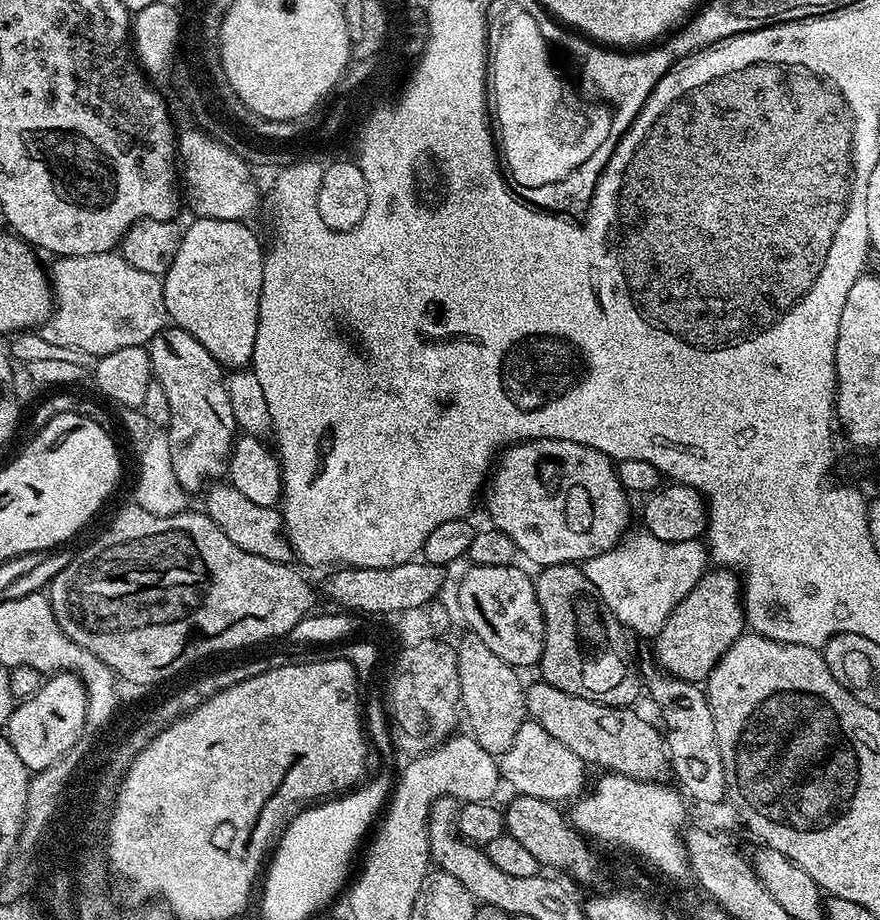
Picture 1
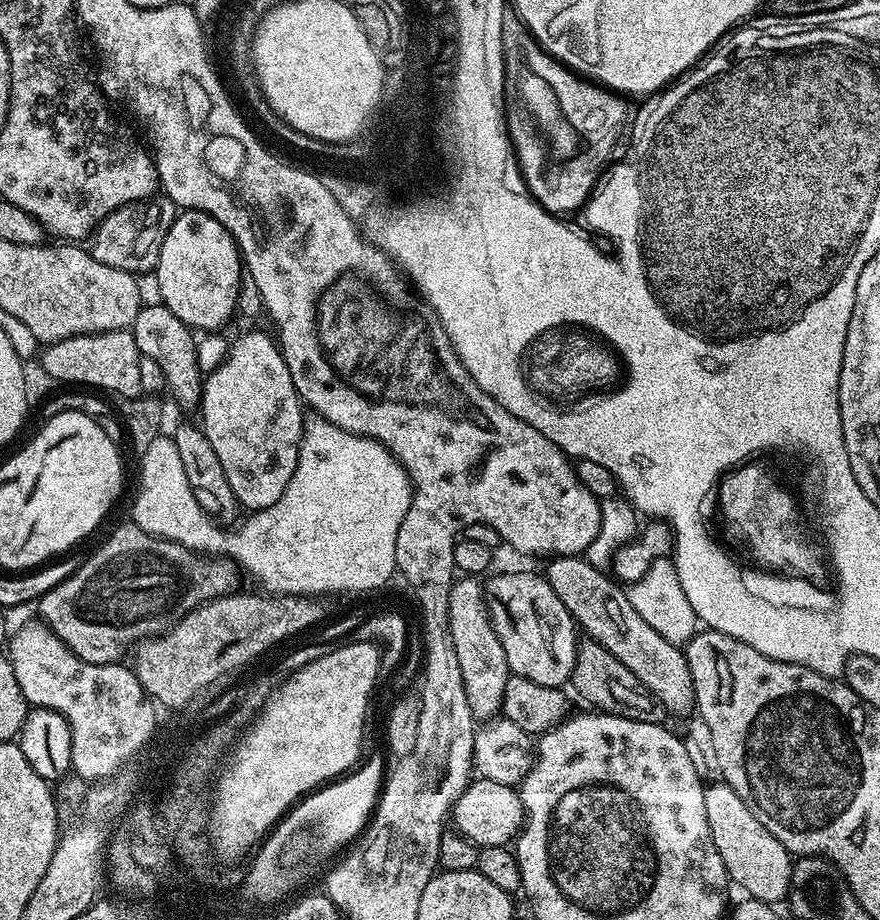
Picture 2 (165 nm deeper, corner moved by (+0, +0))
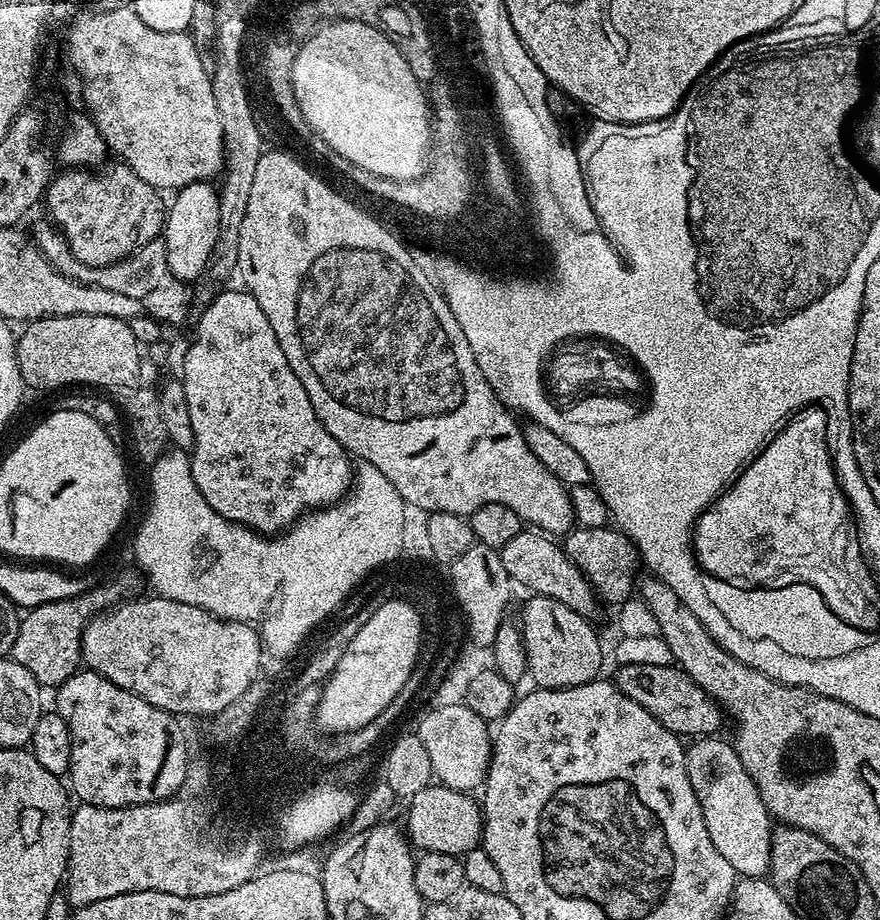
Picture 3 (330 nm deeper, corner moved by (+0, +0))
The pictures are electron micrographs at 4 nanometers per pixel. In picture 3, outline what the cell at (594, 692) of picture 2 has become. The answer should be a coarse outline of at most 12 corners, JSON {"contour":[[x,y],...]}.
{"contour":[[675,663],[619,665],[614,683],[666,730],[712,738],[719,704]]}

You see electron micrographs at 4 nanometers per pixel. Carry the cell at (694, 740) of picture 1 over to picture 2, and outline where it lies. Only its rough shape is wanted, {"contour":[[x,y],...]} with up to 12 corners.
{"contour":[[583,555],[542,575],[579,631],[610,650],[665,713],[696,695],[681,645]]}

